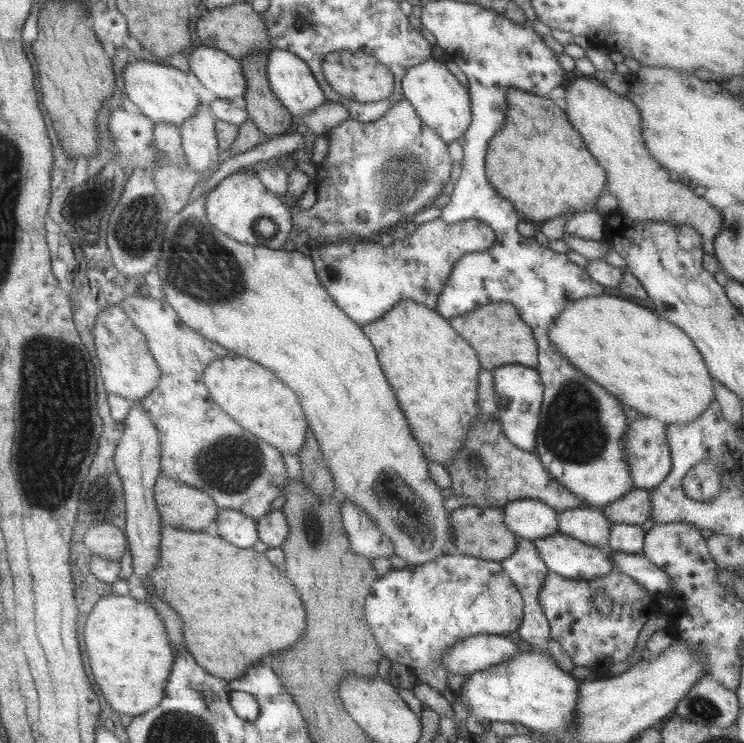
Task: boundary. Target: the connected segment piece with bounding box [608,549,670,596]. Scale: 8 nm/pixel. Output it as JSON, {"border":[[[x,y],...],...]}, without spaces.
{"border":[[[608,549],[608,559],[613,571],[629,575],[649,593],[668,595],[670,587],[667,575],[654,564],[651,564],[643,554],[627,554]]]}

